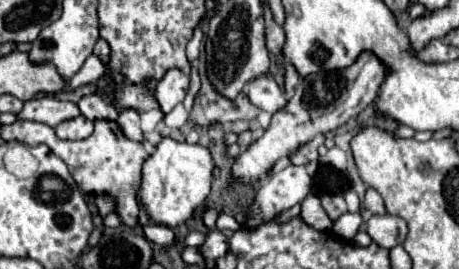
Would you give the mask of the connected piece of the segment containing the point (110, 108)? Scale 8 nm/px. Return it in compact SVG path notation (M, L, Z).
M97 92L83 97L77 103L80 113L91 121L104 119L116 121L119 111L112 105L107 103Z

